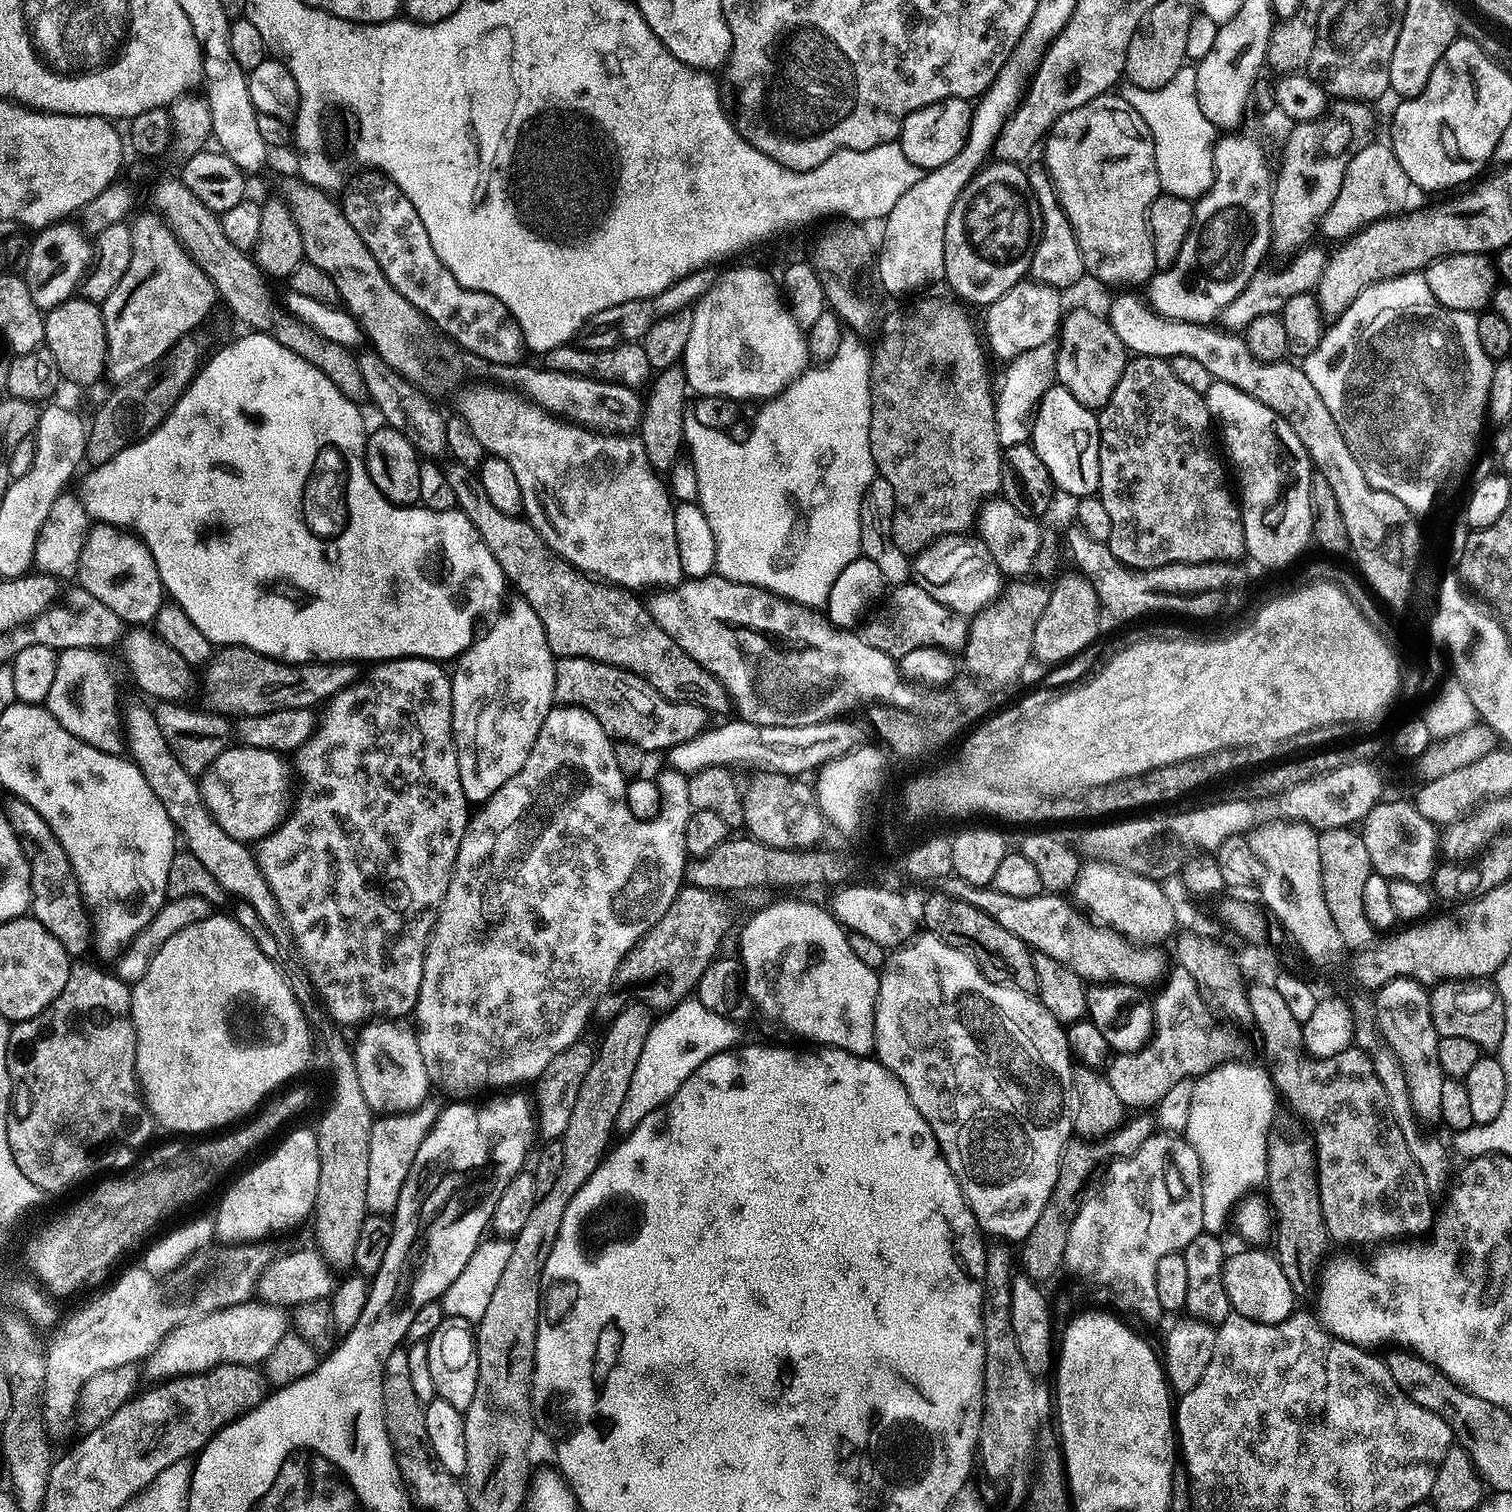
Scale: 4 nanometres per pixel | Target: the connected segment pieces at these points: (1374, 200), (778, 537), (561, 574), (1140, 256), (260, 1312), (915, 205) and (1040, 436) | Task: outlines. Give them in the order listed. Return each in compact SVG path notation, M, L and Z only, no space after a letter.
M1373 142L1350 158L1342 178L1342 190L1338 190L1338 198L1334 198L1330 210L1326 210L1318 221L1318 232L1328 240L1341 241L1373 220L1412 213L1423 205L1420 204L1423 200L1426 200L1425 192L1410 182L1410 174L1402 170L1402 164L1398 162L1391 146Z
M845 334L838 345L838 354L834 358L809 367L807 372L794 381L790 387L778 393L763 405L752 424L752 433L748 440L731 440L727 432L710 430L710 426L702 426L698 418L688 410L684 413L684 443L690 463L694 466L694 474L698 474L698 503L706 514L706 522L710 522L710 530L714 530L714 546L716 547L716 572L728 580L739 584L752 584L755 588L763 588L765 592L773 592L783 600L792 600L807 608L823 609L830 598L830 586L850 566L850 562L861 559L860 550L860 511L862 498L866 494L866 486L877 479L876 463L870 454L870 418L872 417L872 357L869 349L864 349L859 339L852 334Z
M455 462L449 465L443 471L446 482L450 484L450 490L454 492L456 508L462 514L466 514L466 518L470 518L482 542L486 542L498 566L502 566L505 581L511 587L513 584L520 591L517 592L519 599L525 600L534 610L534 614L538 614L538 622L542 622L542 630L546 630L546 642L553 657L577 656L597 660L600 664L609 664L615 668L625 668L628 672L642 677L647 684L654 686L654 690L658 690L658 694L662 694L668 700L677 700L679 704L702 706L709 714L733 711L732 699L728 697L728 691L724 689L722 682L718 682L718 678L710 674L710 670L698 666L698 662L694 662L694 658L690 658L690 654L686 654L686 650L682 650L682 646L678 646L678 642L674 642L674 638L670 638L670 634L666 634L666 630L658 626L658 622L648 610L647 603L636 597L639 595L576 571L572 565L565 563L549 548L547 542L540 537L540 531L523 515L498 510L498 506L494 506L490 498L486 498L477 473L473 469Z
M1116 95L1099 96L1086 102L1086 106L1078 106L1078 110L1062 114L1043 141L1042 163L1048 169L1058 202L1076 235L1085 273L1104 284L1144 286L1158 271L1148 233L1148 208L1162 189L1154 158L1154 138L1146 122L1142 122L1142 114L1138 114L1123 95Z
M253 1298L230 1308L224 1308L221 1312L215 1312L212 1316L192 1322L186 1326L176 1328L160 1343L146 1361L148 1372L156 1378L171 1378L173 1376L185 1376L189 1372L205 1372L208 1368L216 1368L219 1364L250 1364L259 1365L278 1346L287 1332L290 1330L290 1316L283 1307L277 1304L264 1303L259 1298Z
M1008 74L997 76L987 92L979 97L981 108L975 113L972 134L963 150L954 154L946 166L925 171L921 180L915 182L894 203L893 210L882 221L884 237L880 240L880 248L878 244L878 259L874 264L875 271L880 271L878 284L881 289L884 287L892 296L904 296L907 292L916 292L927 284L944 280L944 243L950 210L960 193L989 159L1002 126L1012 115L1021 96L1022 88Z
M1056 382L1045 390L1034 409L1030 420L1030 443L1032 448L1042 458L1046 470L1050 470L1050 478L1057 489L1069 492L1072 498L1095 496L1100 490L1100 422L1097 413L1087 408L1063 384Z

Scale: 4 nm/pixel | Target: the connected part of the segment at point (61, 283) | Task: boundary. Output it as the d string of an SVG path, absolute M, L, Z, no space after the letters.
M72 223L49 224L48 227L39 229L32 236L30 262L26 262L22 275L28 283L30 298L34 298L34 302L42 310L73 299L77 295L84 273L91 265L93 241L89 239L85 229L79 223L76 223L77 225Z

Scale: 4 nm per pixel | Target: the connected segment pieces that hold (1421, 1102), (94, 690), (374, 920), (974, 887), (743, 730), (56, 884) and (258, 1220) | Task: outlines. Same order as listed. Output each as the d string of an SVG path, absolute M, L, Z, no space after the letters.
M1399 976L1383 984L1375 993L1374 999L1376 1002L1376 1024L1379 1025L1384 1040L1394 1050L1394 1054L1398 1054L1398 1062L1402 1062L1402 1070L1406 1074L1408 1089L1410 1090L1410 1100L1417 1116L1424 1122L1428 1122L1428 1120L1436 1122L1440 1120L1442 1082L1446 1077L1442 1070L1442 1062L1438 1062L1440 1035L1434 1030L1434 1018L1428 1001L1429 995L1429 989L1425 985L1405 976Z
M64 648L58 655L58 670L46 707L74 738L119 756L126 748L126 724L123 719L120 721L120 684L108 656L111 655L107 651L98 648Z
M404 656L401 660L377 663L373 668L376 669L365 680L364 677L357 679L355 684L327 701L328 710L319 719L316 731L298 750L300 774L305 784L301 792L299 789L296 809L294 804L276 829L254 848L256 861L278 902L287 931L290 936L292 932L296 948L308 967L308 976L317 994L324 999L329 1014L340 1024L354 1024L358 1020L368 1022L373 1018L400 1018L396 1016L404 1016L407 1012L409 1015L415 1009L422 986L424 952L432 936L432 927L436 925L436 915L440 913L444 895L452 881L458 846L470 819L470 805L462 790L456 743L452 737L452 678L445 665L421 656Z
M955 874L939 877L938 884L939 891L962 902L970 902L970 906L982 910L982 914L994 918L1002 930L1010 930L1010 934L1028 945L1033 953L1042 952L1056 962L1062 962L1062 966L1074 970L1074 974L1078 974L1085 982L1119 982L1145 986L1151 980L1159 981L1165 975L1164 956L1158 952L1159 949L1132 949L1122 936L1095 926L1087 919L1082 920L1081 913L1071 903L1068 905L1063 895L1041 894L1034 898L1014 898L991 886L966 882Z
M733 718L729 724L720 724L717 728L709 726L694 738L667 749L666 764L669 769L685 774L707 768L731 769L732 764L741 764L744 768L756 768L752 770L757 773L777 772L800 778L805 775L803 772L819 769L827 760L835 760L857 743L855 726L843 720L833 718L810 726L758 726Z
M15 798L9 801L6 805L8 821L30 866L31 915L51 936L58 938L69 957L83 957L80 955L94 944L94 920L86 907L83 894L80 893L80 883L76 881L76 875L70 866L70 858L66 858L66 850L62 850L58 838L54 838L54 830L46 826L46 818L42 818L42 814L34 810L34 806Z
M311 1127L294 1129L265 1160L258 1161L249 1172L242 1173L225 1190L224 1197L220 1200L220 1209L214 1212L215 1235L224 1242L261 1241L278 1228L290 1228L306 1216L311 1217L316 1206L319 1169L320 1159L315 1131Z

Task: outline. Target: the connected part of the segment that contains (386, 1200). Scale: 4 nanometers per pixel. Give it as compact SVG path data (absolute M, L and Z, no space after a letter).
M429 1098L409 1112L380 1114L373 1119L370 1130L370 1164L366 1166L366 1202L369 1213L395 1213L398 1194L402 1194L406 1174L410 1174L410 1166L414 1166L414 1154L418 1154L418 1146L422 1146L426 1134L434 1122L440 1119L441 1107L441 1101Z

